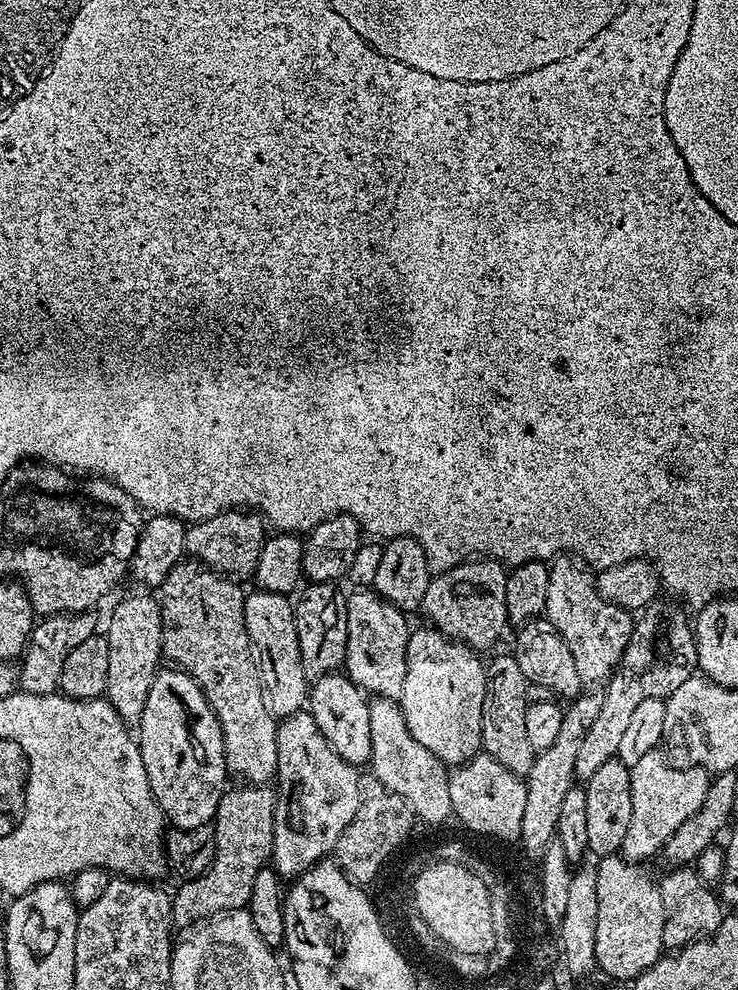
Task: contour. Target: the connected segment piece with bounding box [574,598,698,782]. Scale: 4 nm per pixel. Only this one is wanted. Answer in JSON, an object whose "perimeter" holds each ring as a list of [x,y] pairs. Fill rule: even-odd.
{"perimeter":[[[664,599],[653,600],[635,621],[624,657],[607,681],[608,689],[603,689],[602,710],[598,710],[586,739],[580,745],[578,758],[574,761],[577,781],[586,782],[594,778],[596,771],[607,760],[618,757],[618,746],[622,743],[624,731],[634,715],[634,709],[641,702],[646,698],[664,700],[671,692],[678,690],[682,682],[697,675],[696,634],[693,625],[689,623],[690,616],[683,612],[685,609],[675,599]]]}

